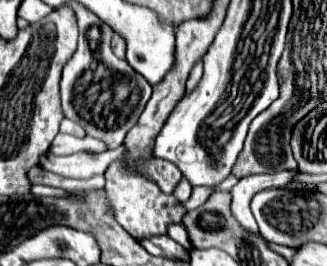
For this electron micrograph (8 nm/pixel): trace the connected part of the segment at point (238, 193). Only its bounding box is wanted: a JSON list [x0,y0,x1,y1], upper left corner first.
[231,171,297,235]

